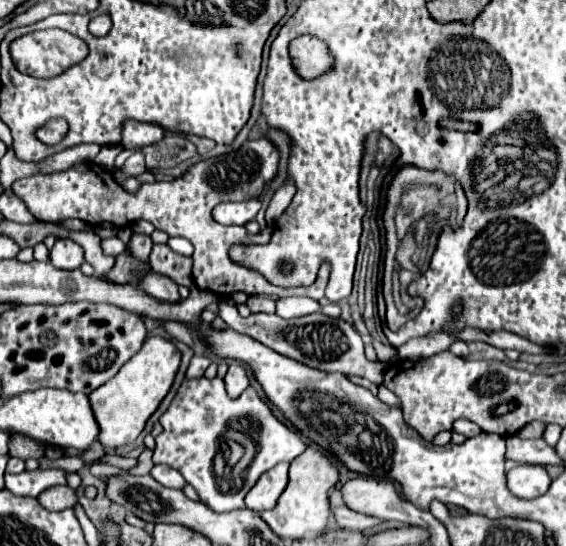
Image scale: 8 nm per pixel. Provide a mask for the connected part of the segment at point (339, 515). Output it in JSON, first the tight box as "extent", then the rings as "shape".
{"extent":[332,506,380,530],"shape":[[[346,506],[334,508],[332,518],[340,524],[340,528],[346,528],[346,530],[368,530],[368,528],[380,524],[380,520],[364,516],[364,514],[358,514],[358,512],[352,512]]]}

